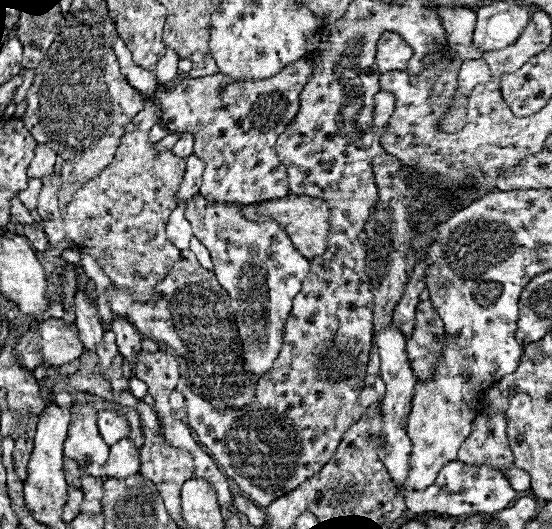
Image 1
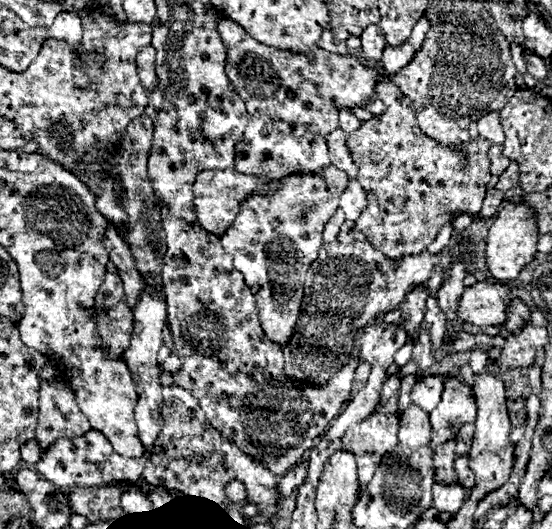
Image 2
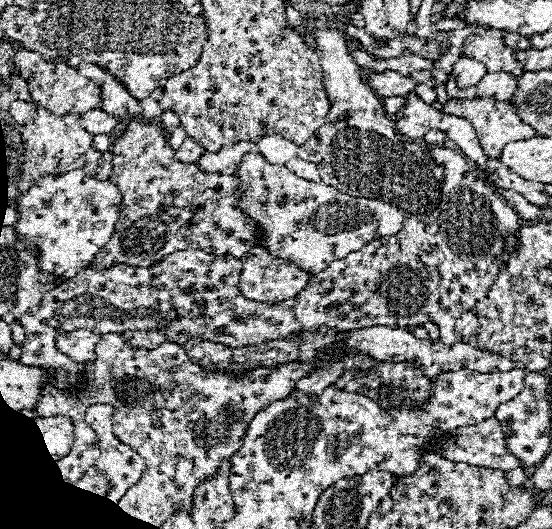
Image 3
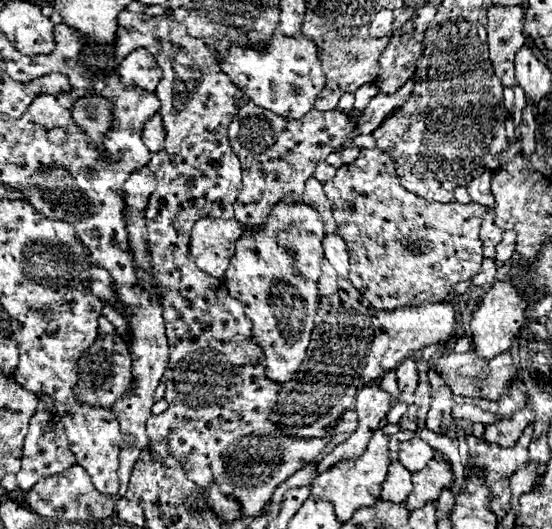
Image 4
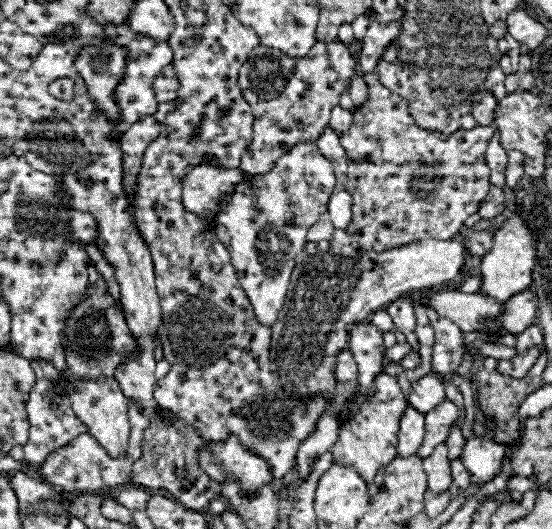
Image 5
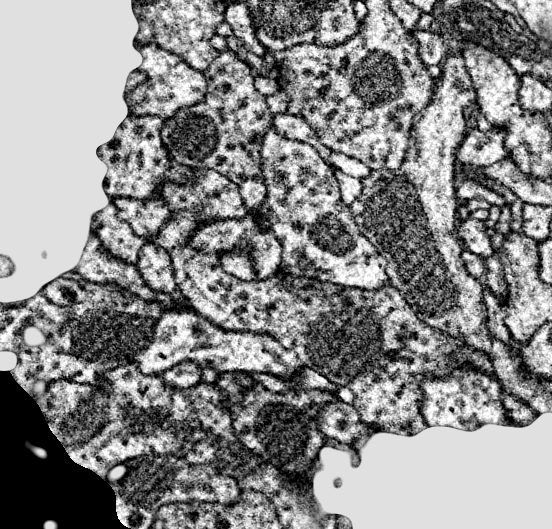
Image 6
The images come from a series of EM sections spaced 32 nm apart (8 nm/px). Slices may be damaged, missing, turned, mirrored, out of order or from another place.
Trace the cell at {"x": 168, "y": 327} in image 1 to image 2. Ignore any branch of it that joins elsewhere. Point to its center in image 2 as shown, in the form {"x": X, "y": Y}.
{"x": 348, "y": 285}

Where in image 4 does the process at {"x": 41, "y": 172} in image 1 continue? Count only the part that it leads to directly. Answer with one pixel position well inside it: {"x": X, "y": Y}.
{"x": 479, "y": 193}

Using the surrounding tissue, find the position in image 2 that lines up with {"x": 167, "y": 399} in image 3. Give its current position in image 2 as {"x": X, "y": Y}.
{"x": 90, "y": 94}

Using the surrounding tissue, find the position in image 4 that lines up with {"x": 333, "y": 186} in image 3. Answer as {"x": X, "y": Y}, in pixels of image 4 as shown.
{"x": 320, "y": 308}

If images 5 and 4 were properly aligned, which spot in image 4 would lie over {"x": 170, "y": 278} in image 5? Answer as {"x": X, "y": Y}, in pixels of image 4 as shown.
{"x": 181, "y": 327}

